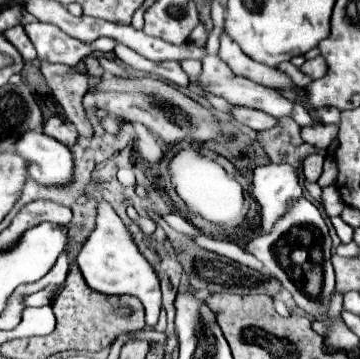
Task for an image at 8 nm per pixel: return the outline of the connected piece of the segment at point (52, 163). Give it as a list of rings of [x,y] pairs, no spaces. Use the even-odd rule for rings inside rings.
[[[39,130],[25,132],[17,142],[17,152],[29,162],[29,176],[47,188],[63,188],[73,182],[71,150]]]

